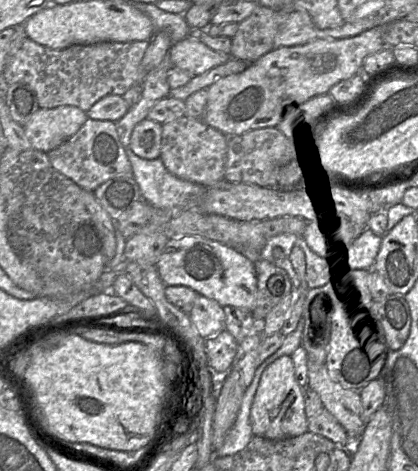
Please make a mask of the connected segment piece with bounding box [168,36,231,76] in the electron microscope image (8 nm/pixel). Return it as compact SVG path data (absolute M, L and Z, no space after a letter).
M189 36L174 43L168 52L173 67L199 76L227 62L230 55L217 52Z

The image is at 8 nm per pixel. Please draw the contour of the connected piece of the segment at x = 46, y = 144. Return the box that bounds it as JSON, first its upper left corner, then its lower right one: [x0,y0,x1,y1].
[23,106,86,153]

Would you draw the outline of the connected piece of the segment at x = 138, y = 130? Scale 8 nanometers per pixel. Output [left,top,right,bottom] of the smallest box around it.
[130,119,162,160]

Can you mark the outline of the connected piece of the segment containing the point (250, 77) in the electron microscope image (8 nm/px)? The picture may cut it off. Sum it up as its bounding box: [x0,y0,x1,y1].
[204,27,384,136]

